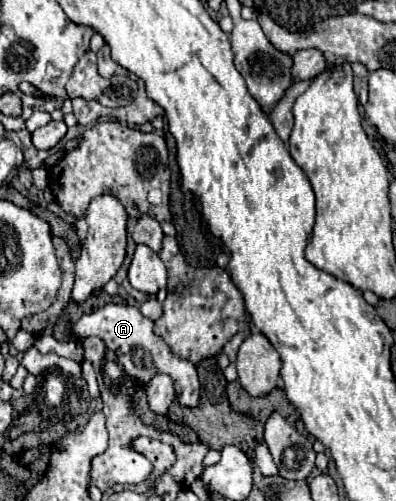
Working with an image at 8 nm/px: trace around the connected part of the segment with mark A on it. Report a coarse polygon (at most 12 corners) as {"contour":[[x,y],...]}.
{"contour":[[104,305],[72,325],[100,337],[124,373],[178,385],[182,407],[200,405],[198,371],[172,355],[154,323],[130,305]]}

